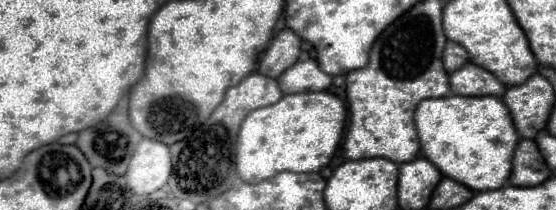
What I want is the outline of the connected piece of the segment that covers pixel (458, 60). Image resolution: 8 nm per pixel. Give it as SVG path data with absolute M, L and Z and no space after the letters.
M447 42L445 52L443 52L445 70L451 74L451 72L455 72L457 68L461 68L465 62L467 62L467 52L465 52L465 48L459 46L459 44L455 44L455 42Z

